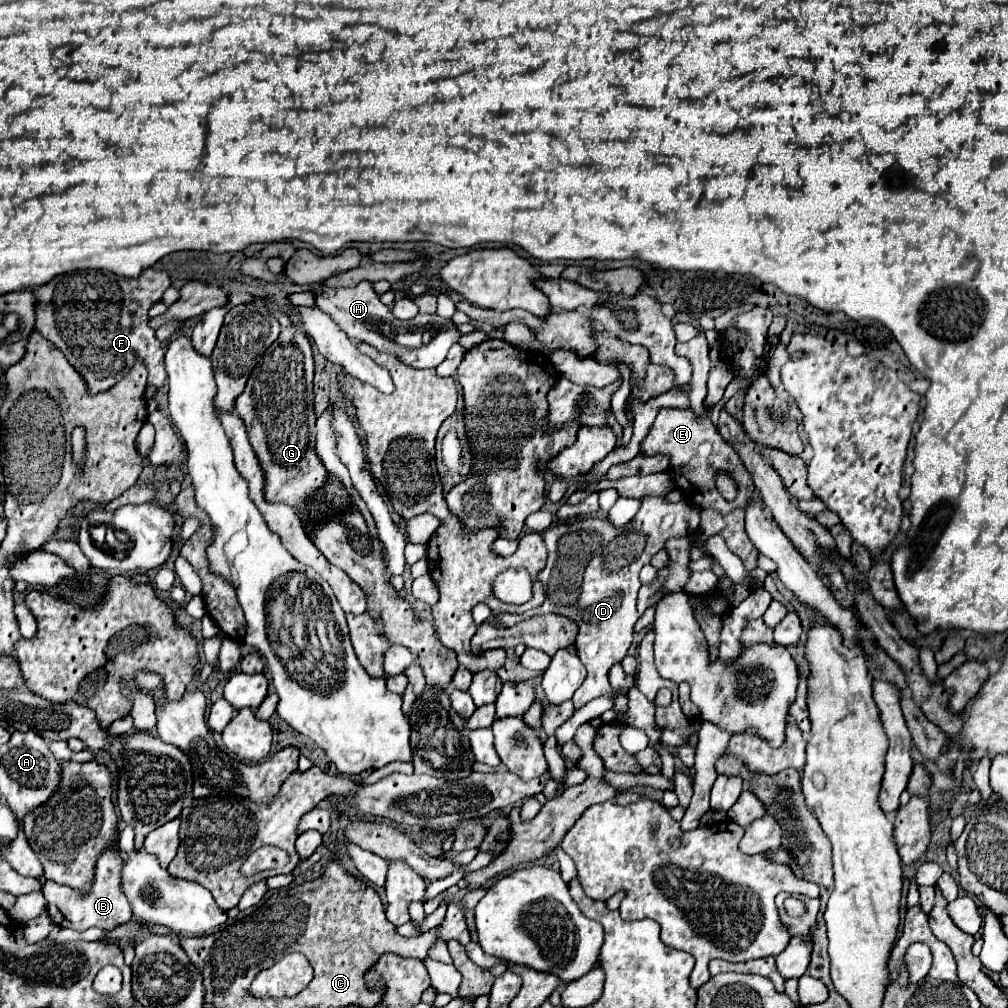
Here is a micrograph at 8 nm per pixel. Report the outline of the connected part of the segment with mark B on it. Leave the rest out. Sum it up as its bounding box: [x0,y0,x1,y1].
[41,847,133,931]

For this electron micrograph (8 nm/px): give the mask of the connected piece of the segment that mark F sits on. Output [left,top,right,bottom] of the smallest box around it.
[33,269,171,393]

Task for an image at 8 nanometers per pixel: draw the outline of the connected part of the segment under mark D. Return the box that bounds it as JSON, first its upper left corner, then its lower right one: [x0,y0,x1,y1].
[499,495,699,709]

